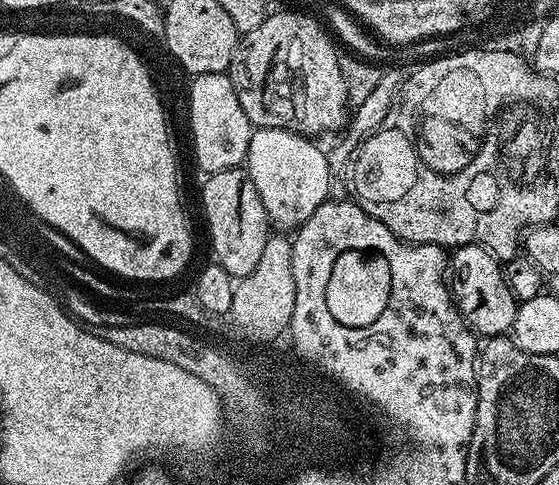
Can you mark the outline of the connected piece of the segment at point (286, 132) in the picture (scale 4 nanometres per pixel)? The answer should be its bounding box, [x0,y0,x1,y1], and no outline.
[246,127,334,231]

